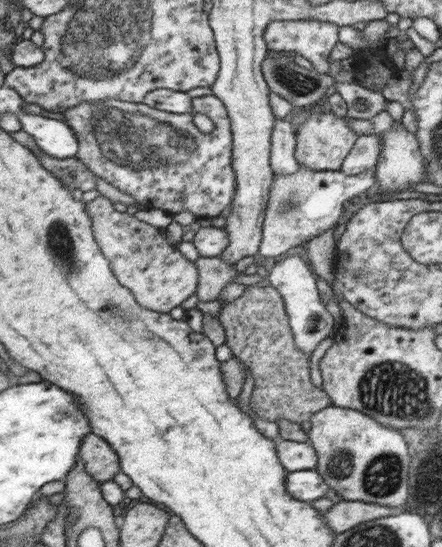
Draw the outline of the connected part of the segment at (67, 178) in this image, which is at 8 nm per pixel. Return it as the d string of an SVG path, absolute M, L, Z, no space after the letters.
M42 150L38 151L38 156L44 168L64 181L64 185L71 191L81 189L85 192L96 189L96 176L76 156L68 159L54 159Z

